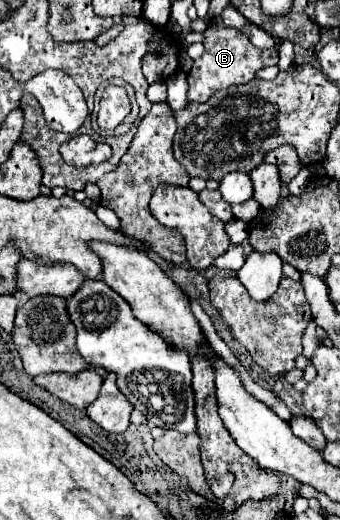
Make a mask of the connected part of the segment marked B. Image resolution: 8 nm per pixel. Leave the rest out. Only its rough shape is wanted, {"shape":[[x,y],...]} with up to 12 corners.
{"shape":[[210,19],[188,73],[188,101],[250,83],[278,63],[244,33]]}

